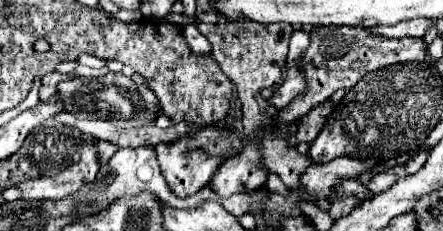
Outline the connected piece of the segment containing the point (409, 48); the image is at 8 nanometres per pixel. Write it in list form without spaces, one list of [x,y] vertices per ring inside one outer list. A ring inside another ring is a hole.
[[[315,26],[311,30],[311,44],[303,52],[299,60],[299,70],[305,76],[305,90],[295,96],[295,100],[283,108],[279,116],[279,124],[283,122],[293,122],[305,116],[313,106],[325,102],[335,90],[339,88],[353,88],[367,72],[379,70],[389,64],[399,64],[399,62],[421,62],[427,60],[427,52],[423,46],[423,38],[355,38],[355,26]],[[331,46],[331,54],[327,50]]]

